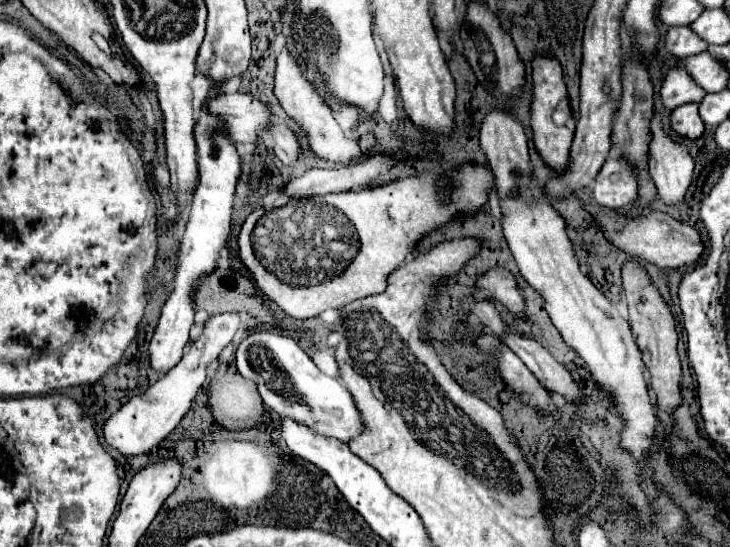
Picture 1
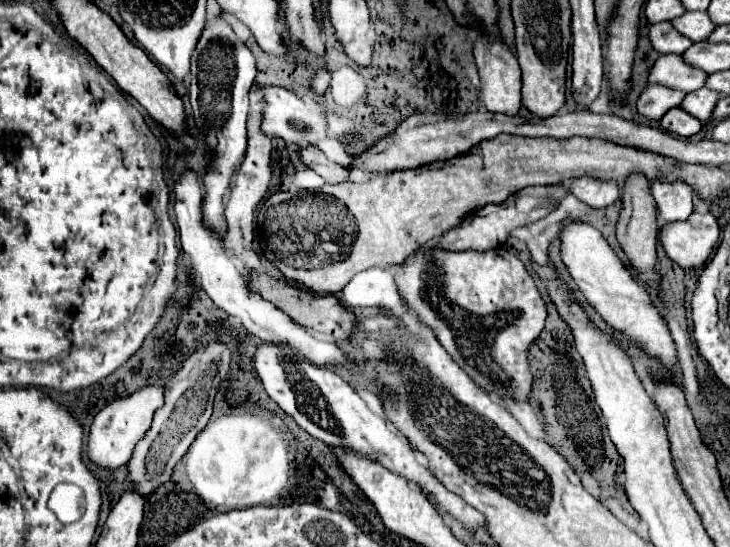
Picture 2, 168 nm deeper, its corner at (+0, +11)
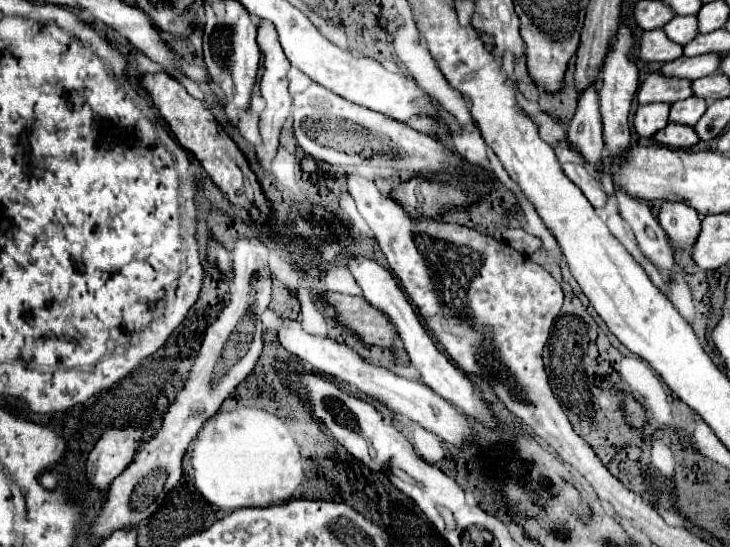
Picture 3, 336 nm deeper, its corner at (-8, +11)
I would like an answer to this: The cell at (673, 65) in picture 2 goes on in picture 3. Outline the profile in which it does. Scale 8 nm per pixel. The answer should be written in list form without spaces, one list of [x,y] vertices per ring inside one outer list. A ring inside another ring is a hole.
[[[650,74],[646,76],[646,80],[640,84],[636,98],[638,104],[652,104],[652,102],[666,102],[666,104],[674,104],[678,100],[684,100],[688,96],[692,96],[692,90],[688,88],[688,80],[664,80],[664,76],[656,76]]]

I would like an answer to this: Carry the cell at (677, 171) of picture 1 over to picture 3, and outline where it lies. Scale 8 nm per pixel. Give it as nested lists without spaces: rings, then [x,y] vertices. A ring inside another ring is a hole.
[[[662,202],[658,220],[676,250],[692,248],[702,230],[698,212],[680,202]]]

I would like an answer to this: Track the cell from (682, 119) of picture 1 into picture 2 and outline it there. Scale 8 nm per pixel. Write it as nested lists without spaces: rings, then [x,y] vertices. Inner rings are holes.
[[[676,106],[672,110],[668,110],[662,120],[660,120],[662,128],[676,134],[676,136],[682,136],[682,138],[690,138],[692,134],[698,134],[702,130],[702,122],[696,120],[692,114],[688,114],[684,108]]]

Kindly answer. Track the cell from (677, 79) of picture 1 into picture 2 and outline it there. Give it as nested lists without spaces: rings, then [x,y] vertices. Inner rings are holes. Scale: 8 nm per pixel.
[[[650,84],[638,98],[638,112],[652,118],[660,120],[670,108],[680,106],[680,100],[684,100],[686,92],[666,88],[662,84]]]

